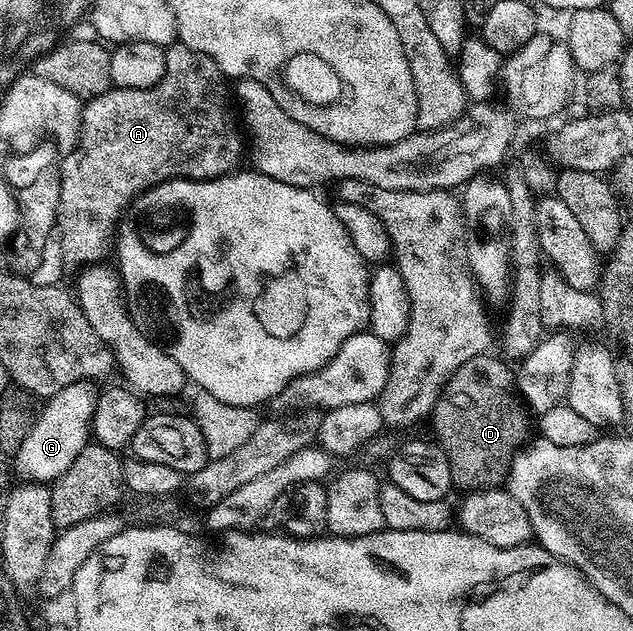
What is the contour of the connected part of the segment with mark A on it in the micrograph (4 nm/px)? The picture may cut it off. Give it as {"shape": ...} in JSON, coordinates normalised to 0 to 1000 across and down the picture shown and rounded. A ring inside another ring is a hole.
{"shape":[[[283,65],[272,70],[259,82],[262,90],[262,116],[250,135],[237,141],[199,141],[197,138],[177,138],[167,147],[150,151],[147,157],[137,158],[130,170],[130,200],[126,204],[126,227],[111,244],[100,247],[93,260],[95,268],[95,317],[88,333],[88,358],[92,377],[98,388],[101,415],[109,425],[122,423],[131,426],[141,420],[158,420],[164,410],[179,403],[180,387],[186,377],[186,361],[191,358],[190,345],[196,341],[196,333],[207,325],[213,315],[220,317],[227,304],[246,296],[253,290],[261,290],[270,284],[349,284],[352,277],[365,277],[381,263],[379,244],[387,244],[389,227],[382,219],[381,203],[376,200],[376,189],[367,184],[367,176],[359,170],[360,157],[363,163],[363,138],[357,130],[357,122],[344,109],[344,103],[325,84],[313,84],[300,78]]]}

